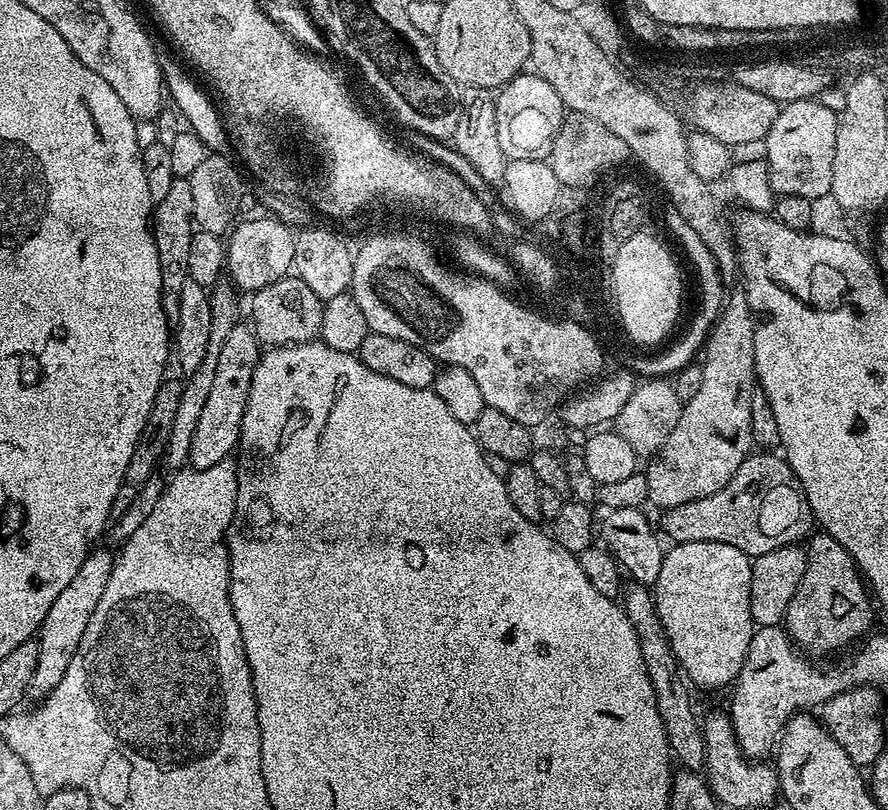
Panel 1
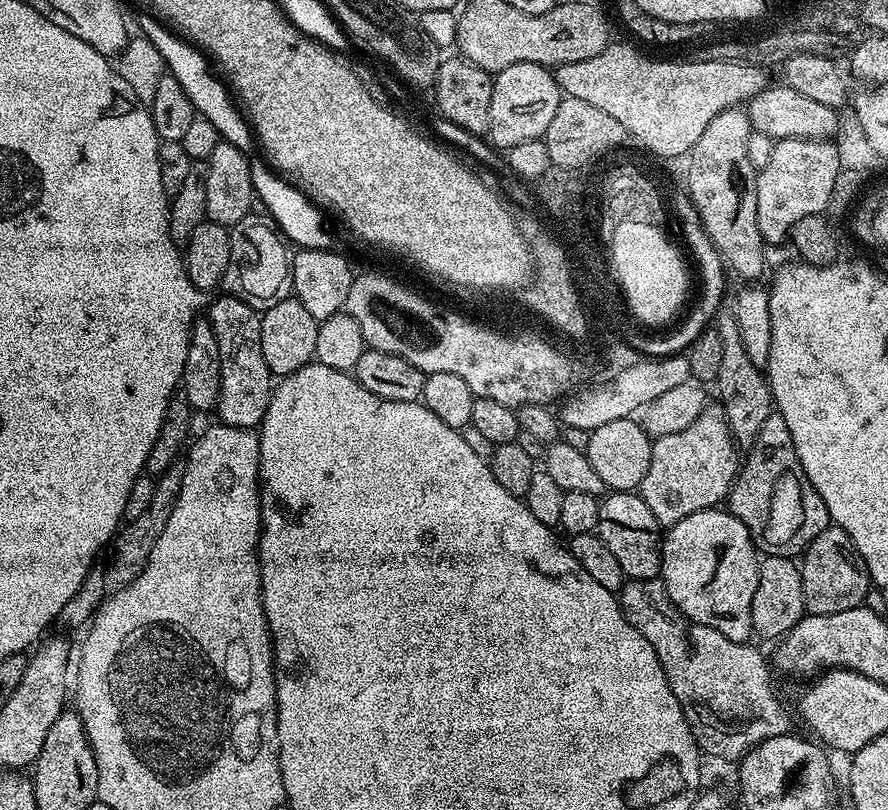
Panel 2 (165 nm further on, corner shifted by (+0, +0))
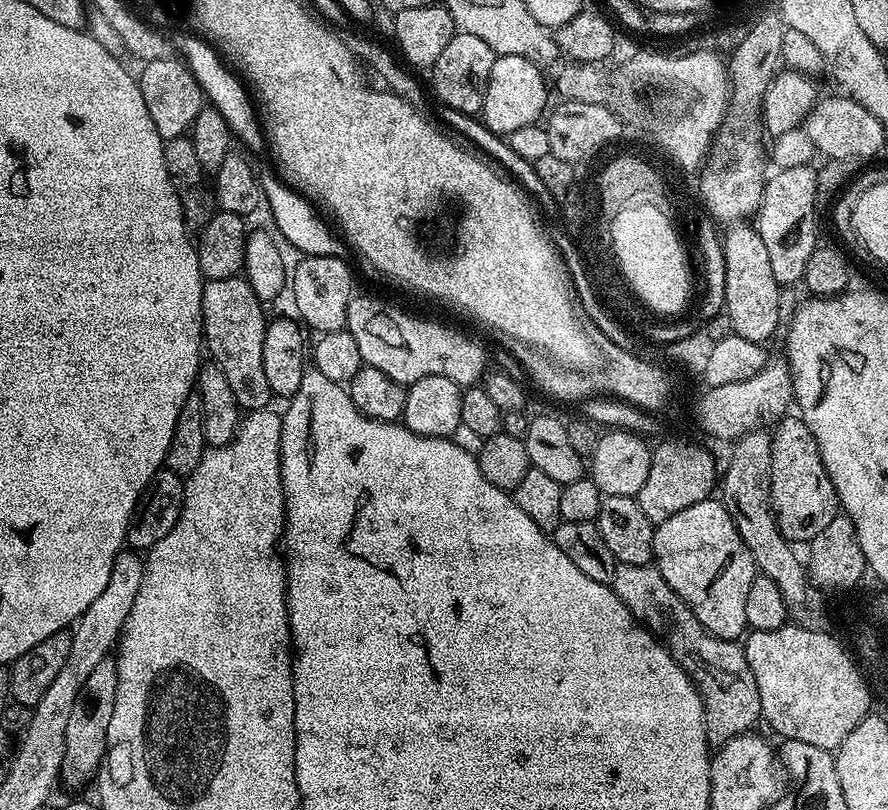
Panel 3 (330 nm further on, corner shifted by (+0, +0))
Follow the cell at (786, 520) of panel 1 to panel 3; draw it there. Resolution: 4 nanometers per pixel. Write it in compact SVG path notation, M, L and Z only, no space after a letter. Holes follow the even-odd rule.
M788 414L775 425L772 436L772 514L780 533L789 540L810 542L841 511L840 499L834 488L834 482L820 457L818 442L810 426L799 415Z

